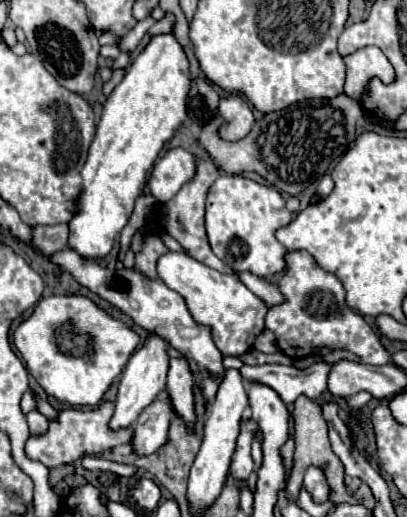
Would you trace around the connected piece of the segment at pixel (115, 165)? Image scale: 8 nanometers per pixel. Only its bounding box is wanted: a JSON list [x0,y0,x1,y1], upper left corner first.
[68,34,190,258]

